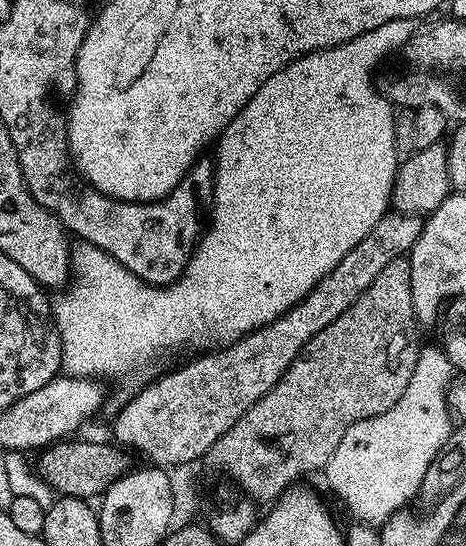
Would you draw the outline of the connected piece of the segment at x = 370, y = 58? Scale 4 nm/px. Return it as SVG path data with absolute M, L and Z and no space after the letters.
M410 17L386 21L386 25L378 25L378 29L370 29L370 33L362 33L348 43L328 47L325 51L312 51L301 59L295 59L264 82L262 89L258 89L258 93L254 93L254 97L246 101L244 108L220 134L218 146L215 148L216 155L214 154L216 184L210 204L212 224L209 227L207 224L196 250L192 252L192 260L188 262L184 275L175 283L169 283L167 287L156 287L130 273L130 269L110 257L110 253L89 243L77 242L70 251L70 286L63 292L65 295L60 300L55 300L52 308L52 317L62 341L60 365L63 374L78 379L109 381L108 379L120 379L123 375L132 375L135 371L142 370L144 363L152 363L155 359L162 358L167 351L176 351L188 342L192 342L193 352L196 353L204 353L212 348L223 349L230 343L237 343L243 335L270 325L275 319L282 317L282 313L298 305L298 301L305 299L314 289L314 285L318 285L318 281L322 281L322 277L326 277L326 273L330 273L330 269L334 269L334 265L338 265L338 261L342 261L342 257L346 257L346 253L350 253L350 249L354 249L354 245L358 245L358 241L362 241L362 237L366 237L366 233L370 233L370 229L378 225L382 216L389 214L398 166L394 145L394 107L385 96L384 100L376 92L376 87L372 84L372 70L391 51L399 52L421 27L420 19Z

